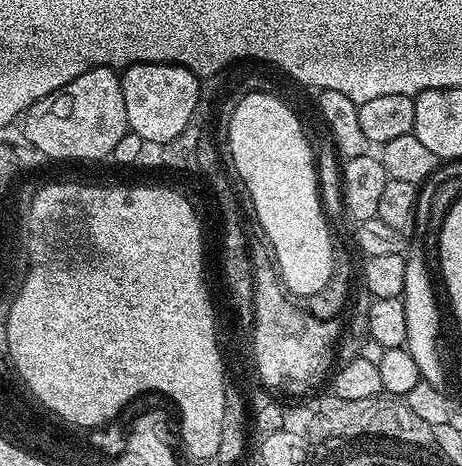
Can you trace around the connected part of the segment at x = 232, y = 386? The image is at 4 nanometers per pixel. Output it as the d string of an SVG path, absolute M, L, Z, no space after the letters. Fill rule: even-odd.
M150 140L142 141L132 166L135 175L132 183L138 189L162 189L162 193L174 193L174 197L182 197L182 201L190 205L190 213L194 213L194 225L198 225L198 273L202 273L202 293L206 293L206 305L210 305L210 333L214 333L214 353L218 353L218 377L222 377L223 385L222 429L218 429L218 449L221 449L225 431L230 428L226 423L226 414L232 410L234 397L240 393L240 376L254 374L258 377L262 374L262 365L258 365L258 261L254 261L254 241L258 241L258 237L263 235L263 229L247 188L220 151L214 154L215 171L208 175L164 161L164 155L172 145L174 140L164 145L152 144ZM146 147L150 147L149 163L146 163ZM218 181L226 185L226 189L222 189L222 195L216 187Z

